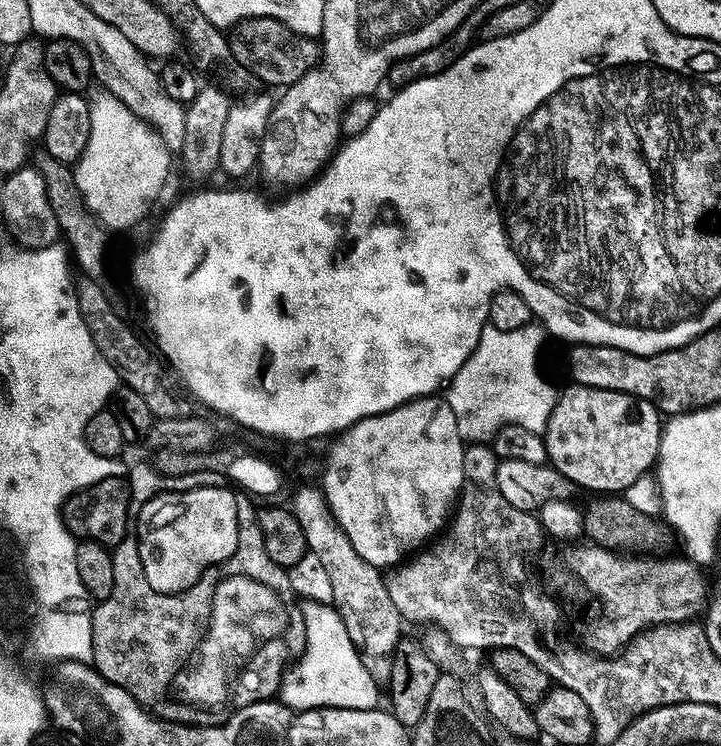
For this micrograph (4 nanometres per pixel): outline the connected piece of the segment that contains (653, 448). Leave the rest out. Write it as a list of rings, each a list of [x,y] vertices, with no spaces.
[[[572,384],[557,395],[548,428],[542,435],[548,451],[548,464],[572,486],[589,488],[592,494],[624,494],[659,460],[661,431],[661,413],[649,400],[639,400],[625,392]]]

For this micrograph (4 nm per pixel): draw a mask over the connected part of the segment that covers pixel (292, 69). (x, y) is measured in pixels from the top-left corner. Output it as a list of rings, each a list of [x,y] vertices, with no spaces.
[[[254,16],[239,25],[235,29],[236,34],[231,35],[231,59],[240,63],[248,72],[253,72],[264,84],[277,84],[277,89],[289,88],[294,82],[298,82],[306,73],[317,67],[322,60],[322,48],[316,44],[311,35],[303,32],[295,32],[288,24],[282,23],[269,16]]]

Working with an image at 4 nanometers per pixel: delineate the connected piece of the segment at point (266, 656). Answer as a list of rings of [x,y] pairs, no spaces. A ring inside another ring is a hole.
[[[256,634],[256,644],[246,656],[244,652],[228,652],[228,656],[224,656],[224,662],[222,662],[224,672],[220,672],[220,690],[224,690],[224,696],[218,702],[204,703],[196,698],[174,698],[167,704],[163,715],[172,722],[192,726],[211,726],[226,723],[233,712],[256,704],[260,700],[272,700],[279,693],[284,682],[286,669],[289,667],[288,659],[292,656],[292,648],[288,645],[290,642],[288,636],[278,636],[276,640],[270,640],[260,650],[262,640],[264,640],[262,634]],[[226,708],[232,712],[222,712]]]

